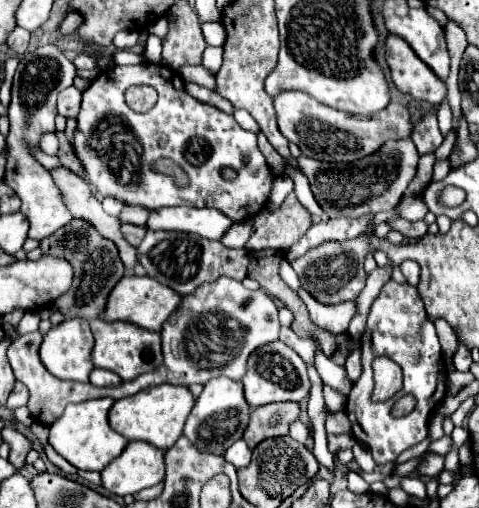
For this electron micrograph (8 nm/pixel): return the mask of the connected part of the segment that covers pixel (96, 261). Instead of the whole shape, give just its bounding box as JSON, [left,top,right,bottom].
[40,218,124,320]

